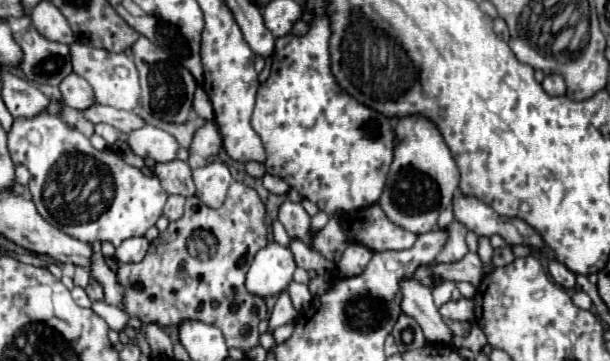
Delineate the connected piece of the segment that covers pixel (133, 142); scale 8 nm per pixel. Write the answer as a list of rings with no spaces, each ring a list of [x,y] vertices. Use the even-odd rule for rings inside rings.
[[[144,126],[130,134],[128,146],[134,154],[142,158],[152,158],[154,162],[172,162],[180,144],[172,134],[156,126]]]

